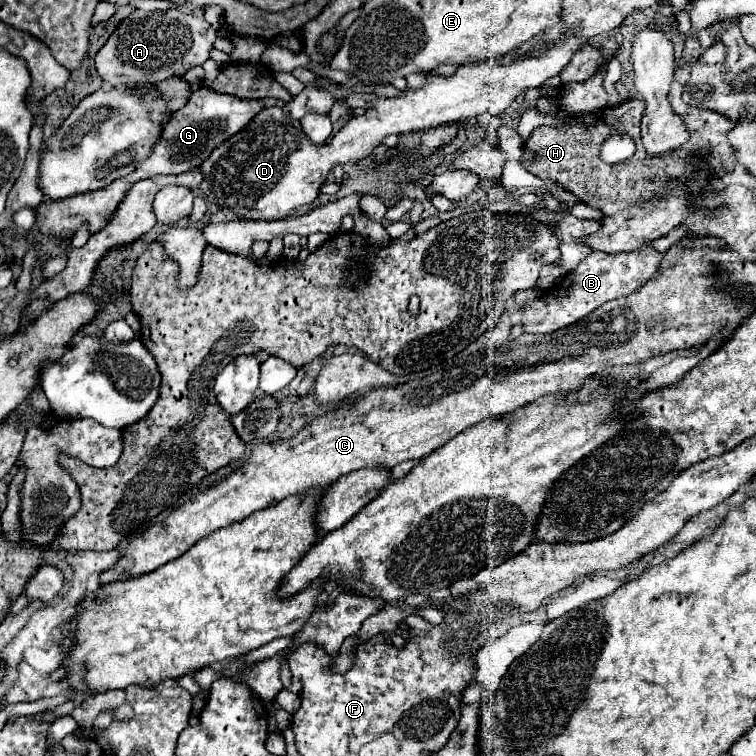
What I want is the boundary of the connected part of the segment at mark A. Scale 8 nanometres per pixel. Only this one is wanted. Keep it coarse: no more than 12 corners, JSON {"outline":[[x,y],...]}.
{"outline":[[178,9],[134,11],[96,53],[112,87],[182,77],[216,29]]}

